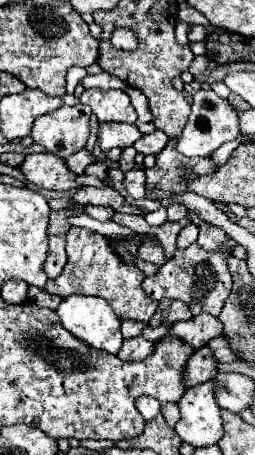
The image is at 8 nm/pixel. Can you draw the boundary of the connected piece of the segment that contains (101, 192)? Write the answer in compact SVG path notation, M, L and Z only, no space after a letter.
M85 187L75 191L73 201L79 205L103 205L111 207L117 213L129 213L129 215L139 215L131 205L125 203L125 199L111 187Z

